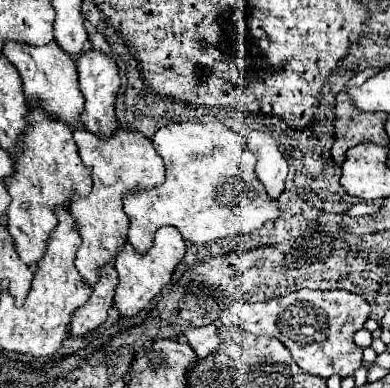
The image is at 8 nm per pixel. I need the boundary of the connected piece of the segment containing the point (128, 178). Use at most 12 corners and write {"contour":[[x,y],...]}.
{"contour":[[74,130],[92,192],[72,196],[80,276],[94,284],[124,244],[122,196],[164,182],[150,138]]}

